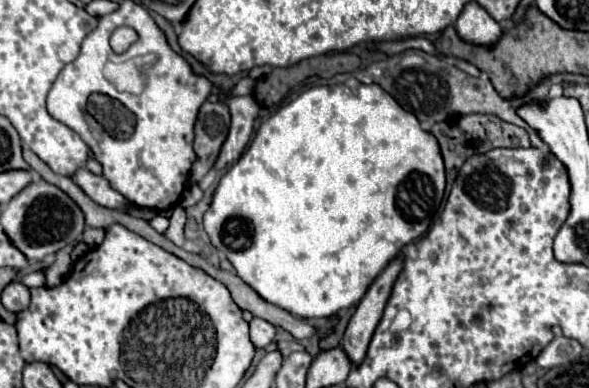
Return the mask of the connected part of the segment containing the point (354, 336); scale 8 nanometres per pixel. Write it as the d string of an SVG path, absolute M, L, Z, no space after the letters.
M397 257L385 267L385 271L367 289L365 297L361 299L355 315L351 317L351 321L347 325L347 331L341 341L341 349L347 353L347 357L353 365L361 365L365 359L369 341L383 315L385 303L393 289L393 281L397 279L397 273L401 271L401 265L403 265L403 257Z

